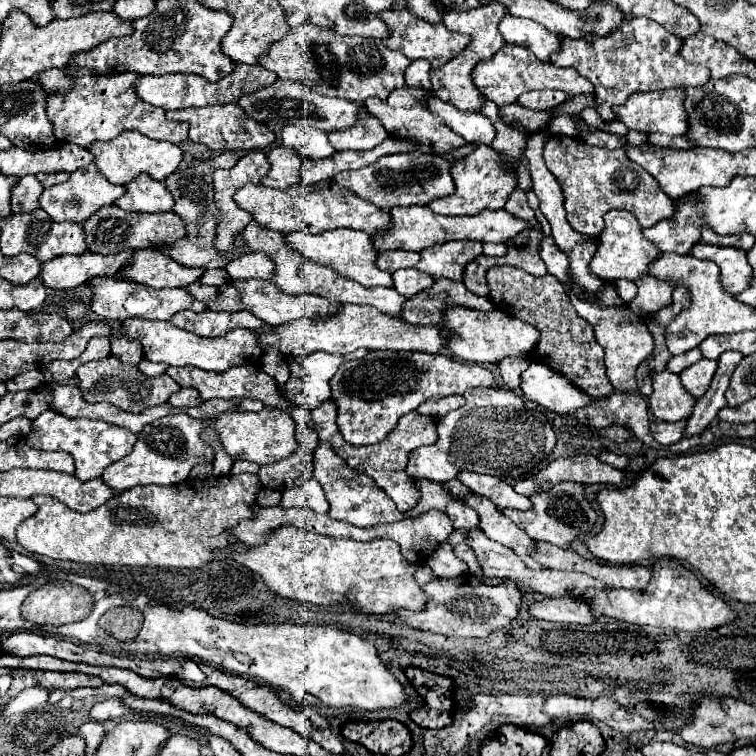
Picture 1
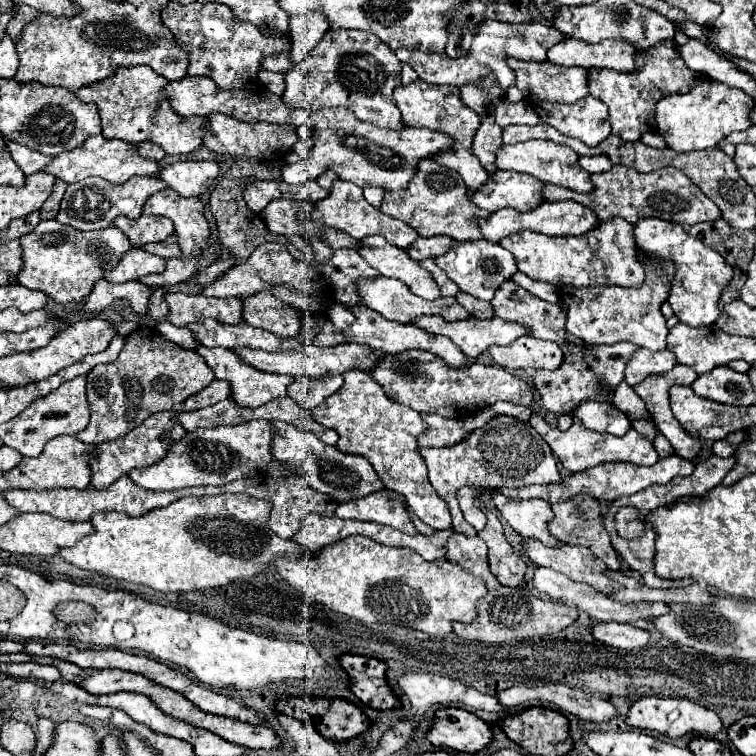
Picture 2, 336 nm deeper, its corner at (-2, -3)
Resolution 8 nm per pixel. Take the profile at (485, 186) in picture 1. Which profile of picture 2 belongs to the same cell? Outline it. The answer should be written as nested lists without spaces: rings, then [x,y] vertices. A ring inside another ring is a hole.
[[[499,170],[489,176],[481,192],[471,196],[471,202],[487,212],[497,212],[501,208],[515,208],[519,212],[529,212],[543,204],[545,182],[529,176]]]

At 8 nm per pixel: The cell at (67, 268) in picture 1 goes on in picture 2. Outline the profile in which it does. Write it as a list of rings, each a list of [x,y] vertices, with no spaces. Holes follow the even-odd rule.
[[[133,248],[129,254],[125,254],[123,262],[119,262],[113,270],[109,270],[109,274],[105,274],[105,280],[113,282],[113,284],[141,280],[147,274],[163,272],[165,262],[167,262],[165,258],[153,256],[141,248]]]

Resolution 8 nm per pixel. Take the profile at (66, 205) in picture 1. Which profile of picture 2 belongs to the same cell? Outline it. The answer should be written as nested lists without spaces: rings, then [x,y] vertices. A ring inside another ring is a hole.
[[[135,176],[133,180],[115,186],[111,182],[105,182],[101,178],[85,178],[77,184],[69,184],[65,198],[61,202],[61,210],[57,214],[57,220],[61,224],[69,224],[77,230],[97,230],[107,228],[113,224],[117,216],[129,216],[139,218],[143,214],[143,204],[149,196],[153,196],[159,190],[165,190],[167,184],[161,178],[155,176]]]

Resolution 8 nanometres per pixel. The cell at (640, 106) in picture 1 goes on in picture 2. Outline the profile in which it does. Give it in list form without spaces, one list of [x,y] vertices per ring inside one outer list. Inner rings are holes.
[[[699,82],[687,94],[673,94],[661,98],[657,102],[657,132],[663,136],[667,148],[675,152],[691,152],[701,148],[715,148],[719,140],[729,136],[731,132],[749,130],[753,98],[739,88],[731,88],[725,84],[715,82]]]

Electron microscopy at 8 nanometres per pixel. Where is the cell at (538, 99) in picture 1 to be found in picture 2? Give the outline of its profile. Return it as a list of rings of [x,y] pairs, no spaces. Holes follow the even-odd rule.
[[[501,100],[495,106],[495,122],[501,128],[507,128],[509,124],[537,124],[535,112],[525,102],[509,102]]]

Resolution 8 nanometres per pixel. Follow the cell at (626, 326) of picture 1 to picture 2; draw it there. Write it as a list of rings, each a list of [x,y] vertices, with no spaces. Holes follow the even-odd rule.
[[[637,350],[633,358],[627,362],[625,368],[625,380],[629,386],[635,386],[637,382],[643,382],[649,374],[663,374],[669,372],[677,364],[677,358],[671,350],[661,352],[649,352],[649,350]]]

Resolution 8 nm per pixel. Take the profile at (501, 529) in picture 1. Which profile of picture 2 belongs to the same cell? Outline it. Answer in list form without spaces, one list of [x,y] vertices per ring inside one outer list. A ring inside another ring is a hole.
[[[525,540],[523,552],[529,560],[533,560],[533,564],[553,568],[571,580],[585,582],[605,594],[621,588],[619,584],[611,584],[607,566],[585,546],[545,546],[541,542]]]

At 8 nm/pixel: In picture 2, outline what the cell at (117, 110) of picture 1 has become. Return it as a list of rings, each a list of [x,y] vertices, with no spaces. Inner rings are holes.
[[[133,66],[129,70],[117,70],[117,74],[105,78],[105,82],[95,82],[93,86],[75,90],[75,94],[83,102],[97,104],[105,138],[119,138],[133,144],[149,140],[159,144],[167,154],[189,154],[203,144],[209,120],[201,116],[183,118],[175,114],[163,92],[165,86],[167,80],[149,66]]]

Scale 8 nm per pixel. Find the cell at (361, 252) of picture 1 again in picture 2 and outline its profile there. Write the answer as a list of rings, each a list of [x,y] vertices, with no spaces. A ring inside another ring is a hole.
[[[367,236],[365,240],[361,240],[361,250],[357,252],[369,266],[377,268],[385,278],[405,282],[411,292],[419,294],[421,298],[435,300],[441,296],[431,274],[419,262],[411,260],[403,248],[389,244],[383,236]]]

